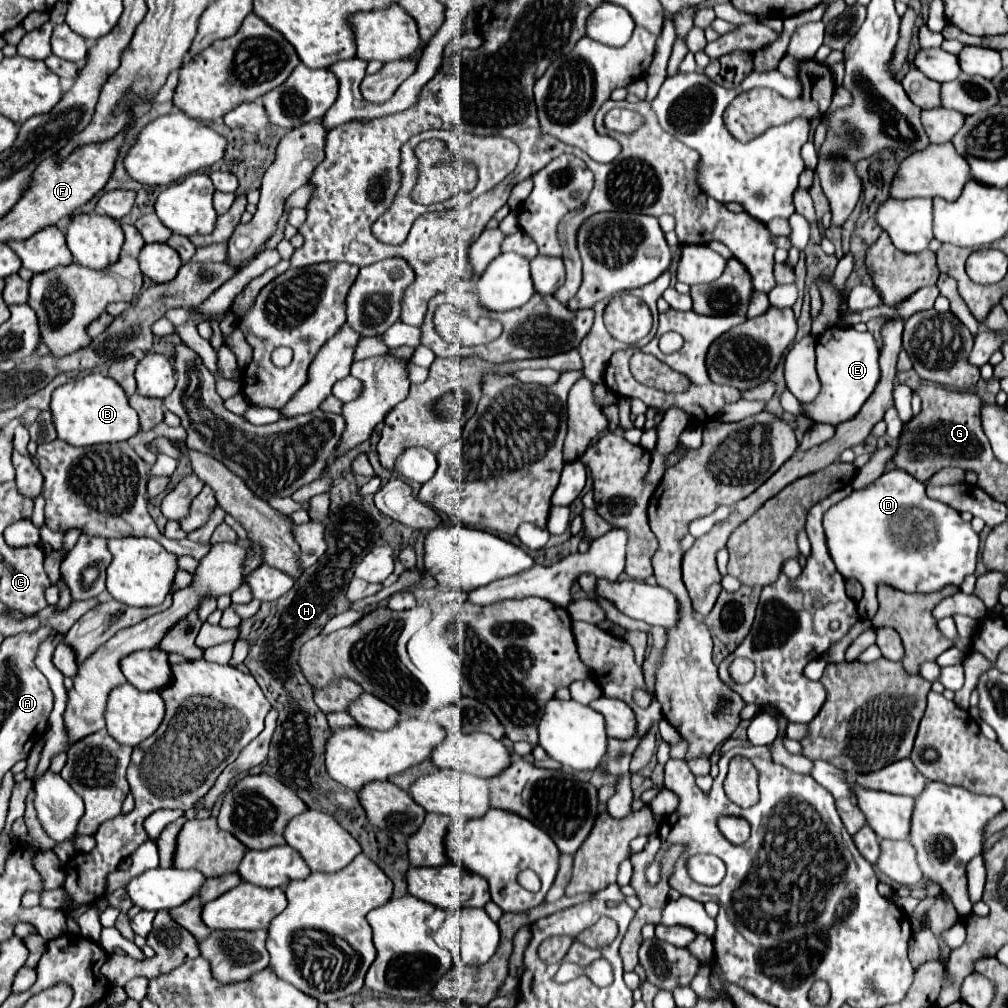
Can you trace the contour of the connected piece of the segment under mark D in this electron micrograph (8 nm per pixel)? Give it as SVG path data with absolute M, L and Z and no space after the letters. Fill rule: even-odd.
M892 468L884 472L868 488L854 490L850 496L834 504L824 514L824 532L826 532L830 556L838 572L844 578L856 578L862 584L863 596L857 602L857 607L864 618L873 618L878 610L878 584L888 584L902 592L934 592L946 584L960 586L964 576L974 572L978 550L980 550L980 538L972 530L970 522L964 522L954 508L938 500L930 500L926 496L926 486L902 468ZM930 526L934 526L934 538L926 534L928 532L926 528Z

